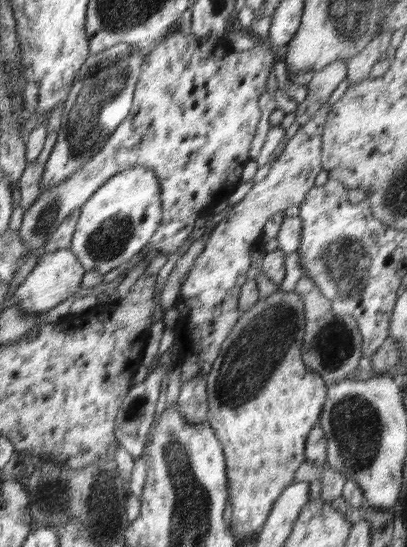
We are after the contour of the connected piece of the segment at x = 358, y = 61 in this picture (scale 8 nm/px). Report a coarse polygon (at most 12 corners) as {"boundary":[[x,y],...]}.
{"boundary":[[391,30],[372,37],[347,62],[351,85],[369,78],[390,48]]}

